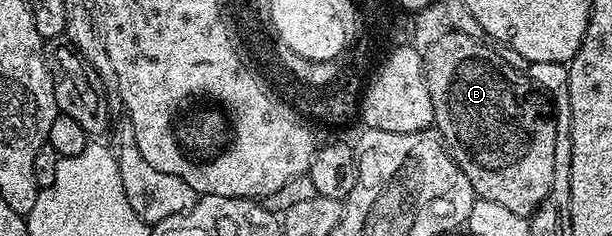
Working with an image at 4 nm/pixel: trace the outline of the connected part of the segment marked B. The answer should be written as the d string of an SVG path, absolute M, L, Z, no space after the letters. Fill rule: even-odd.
M447 31L441 46L432 51L434 59L429 60L425 81L426 87L430 91L430 103L434 103L434 125L445 146L450 150L452 157L459 163L462 172L470 179L473 194L479 200L498 203L500 206L514 211L514 215L531 218L538 206L546 199L546 195L554 183L554 143L556 142L554 110L549 98L541 90L535 88L524 73L514 71L514 67L506 67L506 63L501 59L499 52L491 44L488 44L489 46L484 44L485 42L481 39L470 39L470 35Z

